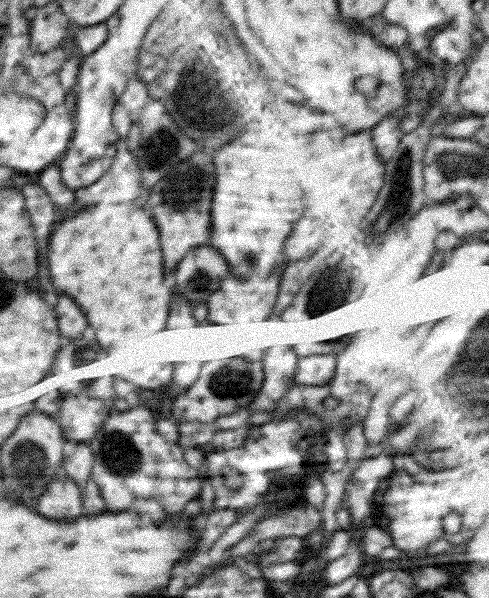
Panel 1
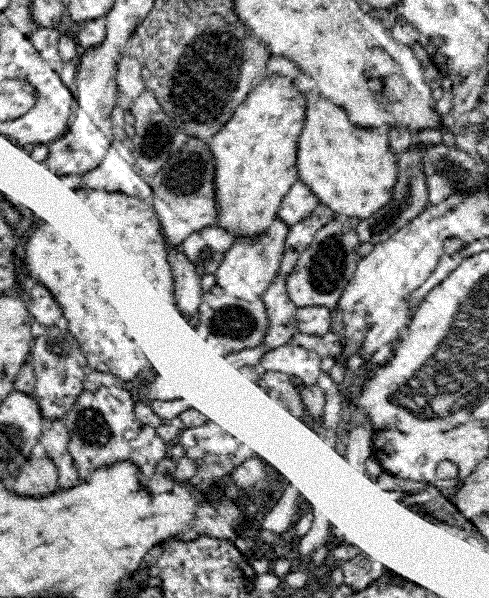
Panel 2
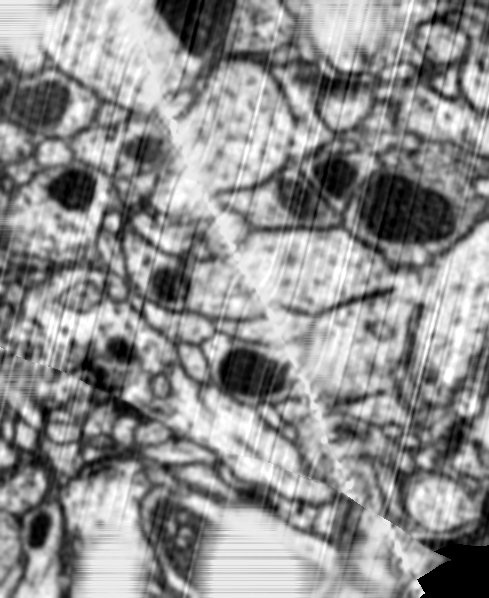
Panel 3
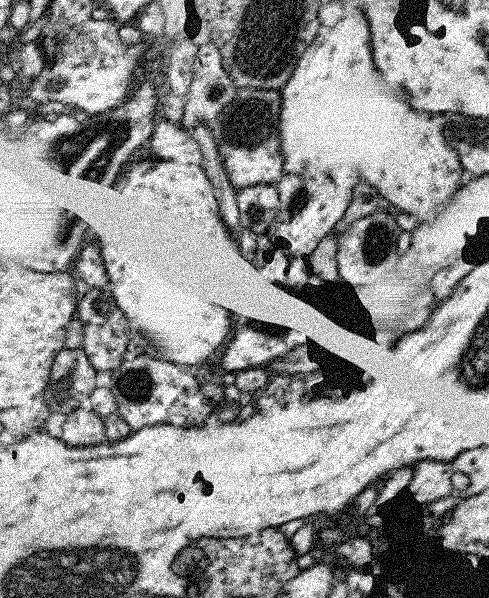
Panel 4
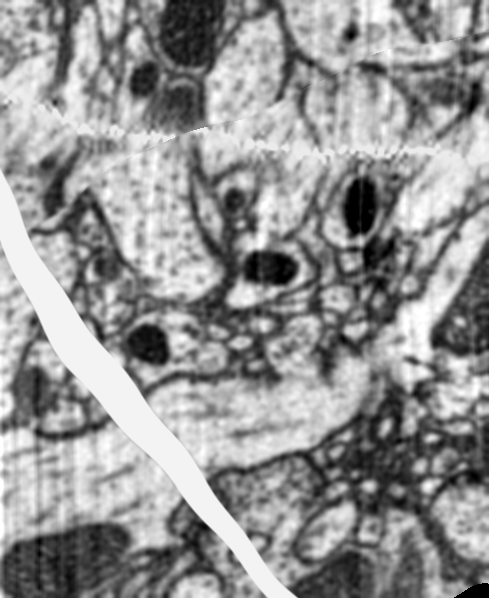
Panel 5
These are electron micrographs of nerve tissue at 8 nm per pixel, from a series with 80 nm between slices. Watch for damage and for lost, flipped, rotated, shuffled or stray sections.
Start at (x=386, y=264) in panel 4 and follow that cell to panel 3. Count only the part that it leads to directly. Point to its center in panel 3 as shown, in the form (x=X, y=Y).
(x=253, y=375)

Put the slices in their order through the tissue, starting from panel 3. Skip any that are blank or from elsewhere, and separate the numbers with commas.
3, 1, 2, 5, 4

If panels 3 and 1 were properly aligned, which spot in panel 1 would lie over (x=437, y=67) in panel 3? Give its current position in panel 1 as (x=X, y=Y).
(x=70, y=43)

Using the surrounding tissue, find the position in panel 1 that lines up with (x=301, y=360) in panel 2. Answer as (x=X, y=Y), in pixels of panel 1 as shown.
(x=309, y=412)

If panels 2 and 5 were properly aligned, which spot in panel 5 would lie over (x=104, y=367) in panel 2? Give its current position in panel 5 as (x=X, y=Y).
(x=157, y=291)

